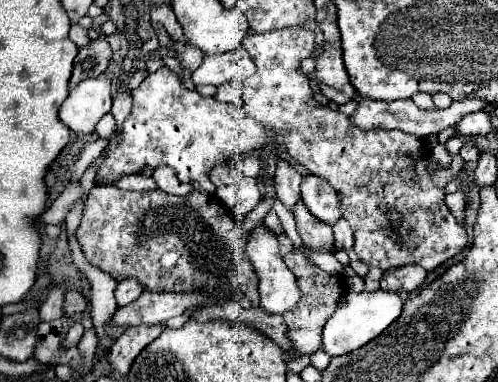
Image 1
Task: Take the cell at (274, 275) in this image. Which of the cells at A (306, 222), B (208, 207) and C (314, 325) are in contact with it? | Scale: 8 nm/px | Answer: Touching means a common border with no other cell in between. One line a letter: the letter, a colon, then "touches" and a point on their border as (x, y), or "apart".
A: apart
B: touches (253, 268)
C: touches (301, 295)

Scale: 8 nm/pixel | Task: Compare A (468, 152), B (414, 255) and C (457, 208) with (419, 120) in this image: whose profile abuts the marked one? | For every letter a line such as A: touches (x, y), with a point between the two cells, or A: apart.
A: apart
B: touches (385, 128)
C: apart

